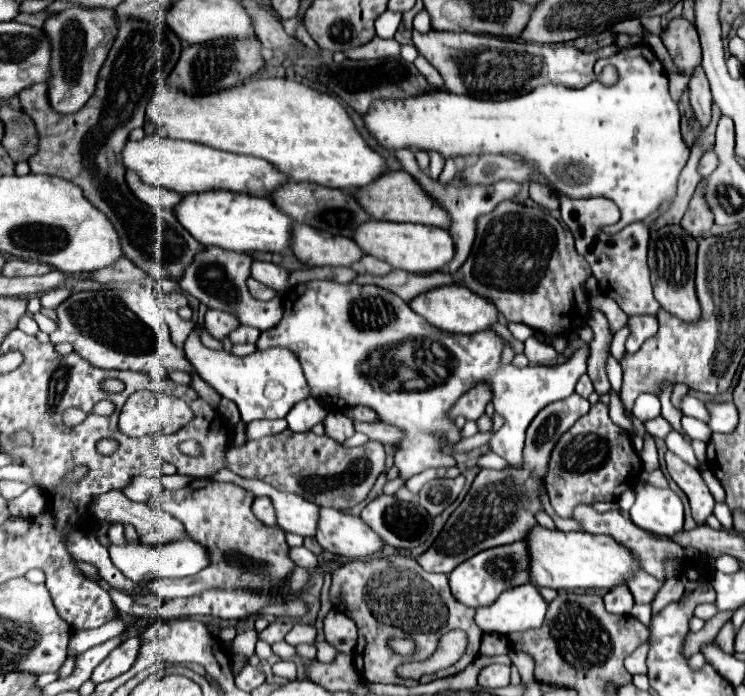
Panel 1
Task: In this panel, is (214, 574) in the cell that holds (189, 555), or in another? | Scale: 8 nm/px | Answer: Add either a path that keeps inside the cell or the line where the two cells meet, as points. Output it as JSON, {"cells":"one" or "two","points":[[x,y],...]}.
{"cells":"two","points":[[139,583],[148,583],[162,578],[182,579],[199,574],[202,570],[205,570],[211,564],[209,550],[202,546],[202,544],[187,537]]}

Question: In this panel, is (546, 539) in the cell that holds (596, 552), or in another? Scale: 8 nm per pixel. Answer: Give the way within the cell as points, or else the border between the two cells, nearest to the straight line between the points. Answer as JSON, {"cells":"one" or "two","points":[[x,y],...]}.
{"cells":"one","points":[[595,553]]}

